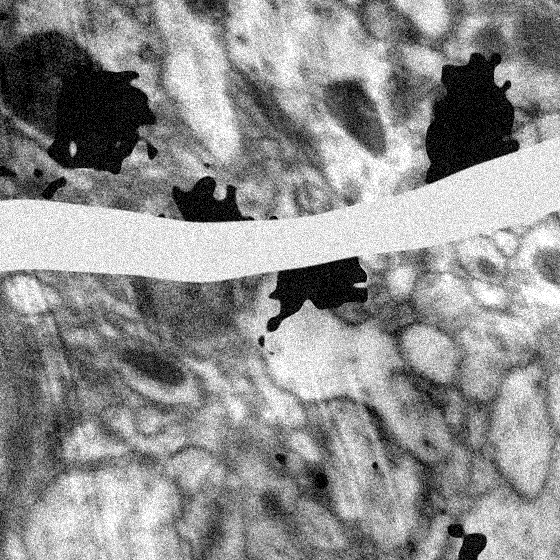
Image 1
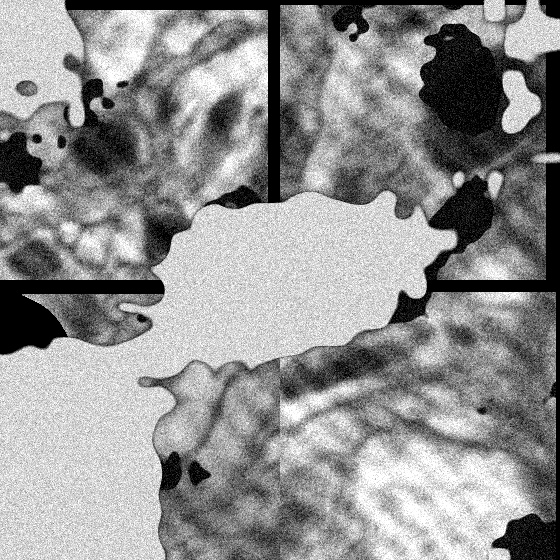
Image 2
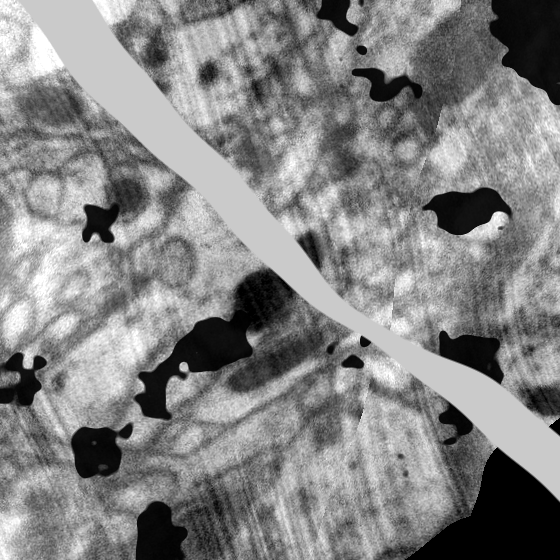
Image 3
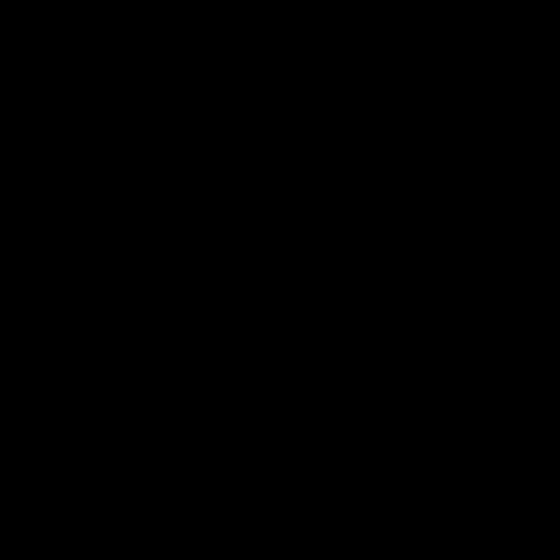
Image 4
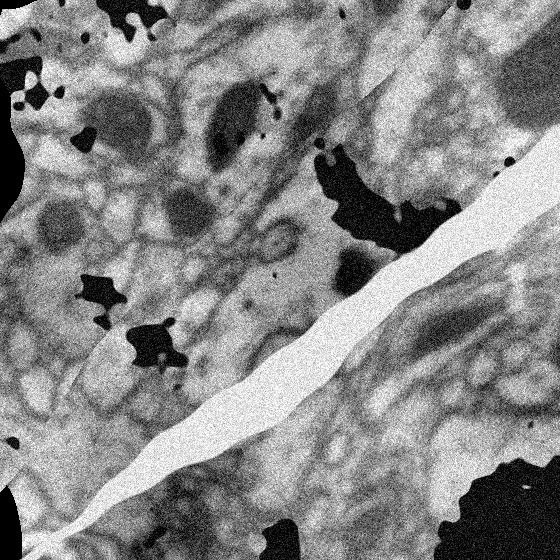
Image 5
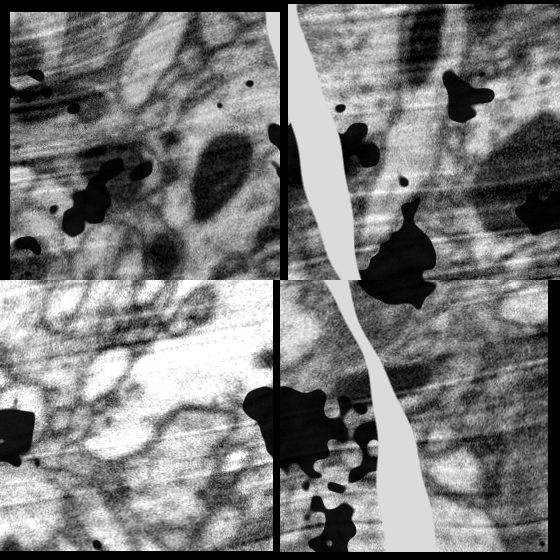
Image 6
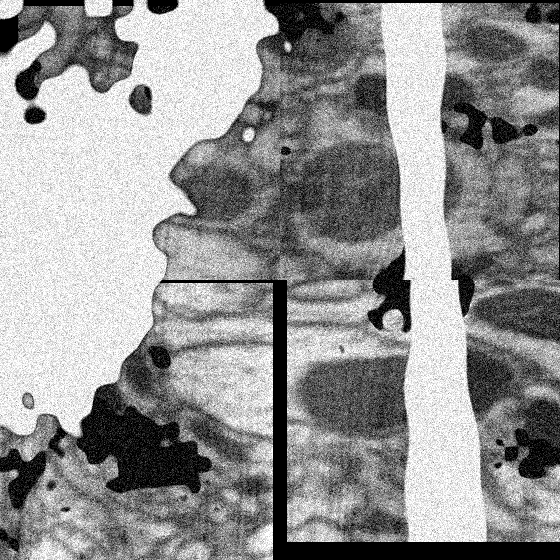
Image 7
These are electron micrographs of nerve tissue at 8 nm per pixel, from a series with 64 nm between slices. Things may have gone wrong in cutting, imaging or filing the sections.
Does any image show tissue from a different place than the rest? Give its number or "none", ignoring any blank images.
7

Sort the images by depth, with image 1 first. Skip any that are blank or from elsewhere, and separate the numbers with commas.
1, 6, 5, 2, 3

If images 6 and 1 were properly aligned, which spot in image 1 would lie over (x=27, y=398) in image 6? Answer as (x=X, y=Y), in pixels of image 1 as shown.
(x=521, y=383)

